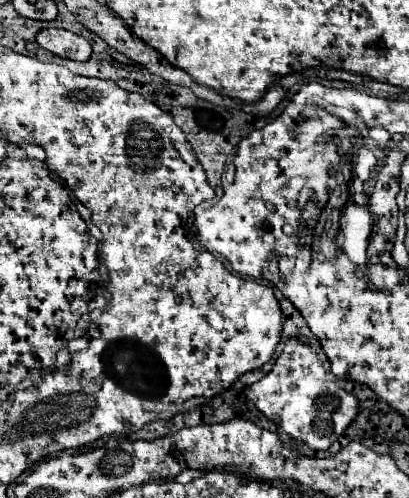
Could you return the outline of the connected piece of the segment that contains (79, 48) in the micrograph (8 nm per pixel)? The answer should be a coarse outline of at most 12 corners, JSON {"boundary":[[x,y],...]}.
{"boundary":[[42,29],[40,47],[64,59],[88,61],[92,47],[64,29]]}

